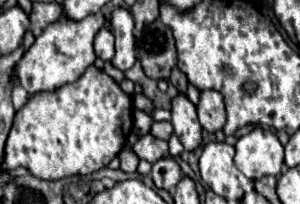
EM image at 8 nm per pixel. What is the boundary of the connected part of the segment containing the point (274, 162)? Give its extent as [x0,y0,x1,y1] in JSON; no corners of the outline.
[234,127,284,179]

